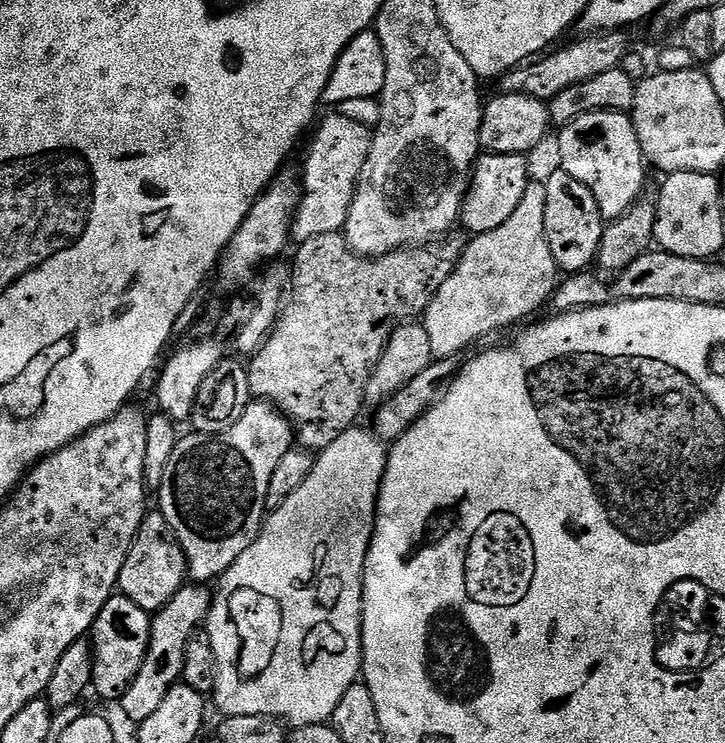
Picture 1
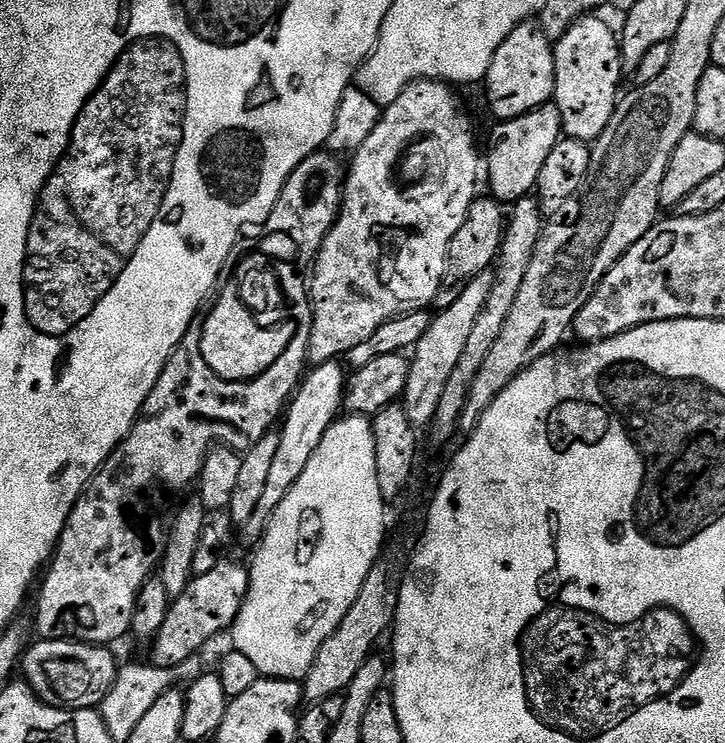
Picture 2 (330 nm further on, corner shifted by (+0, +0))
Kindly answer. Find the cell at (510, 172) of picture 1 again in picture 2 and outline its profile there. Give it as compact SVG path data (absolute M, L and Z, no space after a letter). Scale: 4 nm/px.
M549 102L495 126L497 128L492 132L492 153L486 156L486 184L488 180L492 187L491 195L501 202L525 199L535 189L542 174L542 166L546 158L550 158L550 150L554 150L554 146L562 139L558 106Z

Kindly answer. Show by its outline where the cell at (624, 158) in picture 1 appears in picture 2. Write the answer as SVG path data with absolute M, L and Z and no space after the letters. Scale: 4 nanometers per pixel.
M585 15L573 22L568 30L562 34L560 40L555 41L554 54L554 103L560 111L560 127L563 135L569 140L594 142L610 126L610 118L614 114L616 105L622 95L620 76L625 75L624 63L620 61L620 41L617 33L599 15Z

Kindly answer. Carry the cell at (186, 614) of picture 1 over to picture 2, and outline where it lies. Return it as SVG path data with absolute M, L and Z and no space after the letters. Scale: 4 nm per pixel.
M336 360L317 364L305 375L300 382L300 387L296 389L296 394L292 397L278 428L280 441L278 450L274 453L274 462L270 465L266 490L258 502L258 510L254 510L250 522L246 522L242 526L244 540L246 543L252 544L251 546L259 545L260 541L264 539L264 531L268 529L268 520L271 518L272 512L278 510L282 498L286 498L286 494L290 494L294 482L298 482L298 478L302 478L302 470L306 470L314 450L318 450L318 446L322 446L322 438L326 434L326 430L330 430L330 426L336 423L341 415L346 383L346 371L344 372L343 367L345 368L345 365Z

